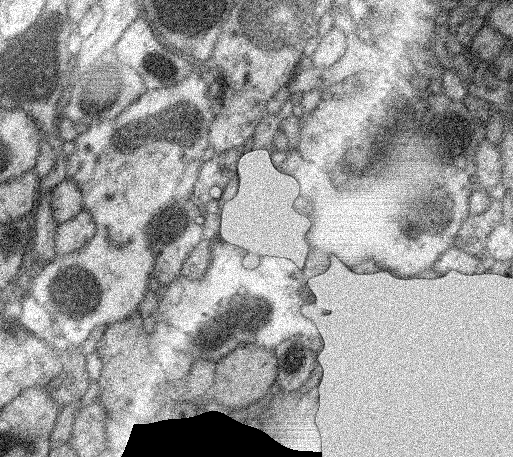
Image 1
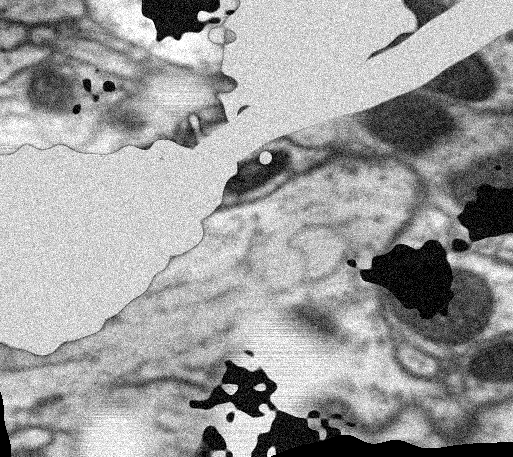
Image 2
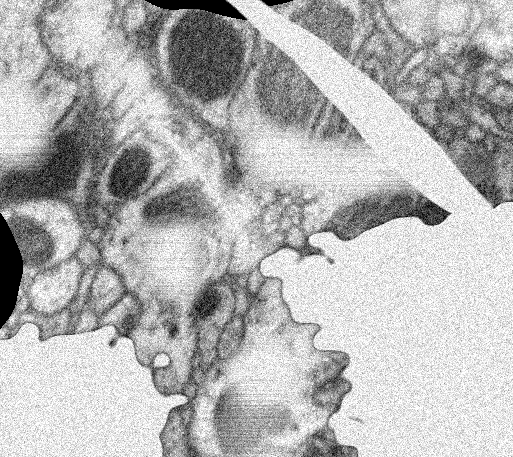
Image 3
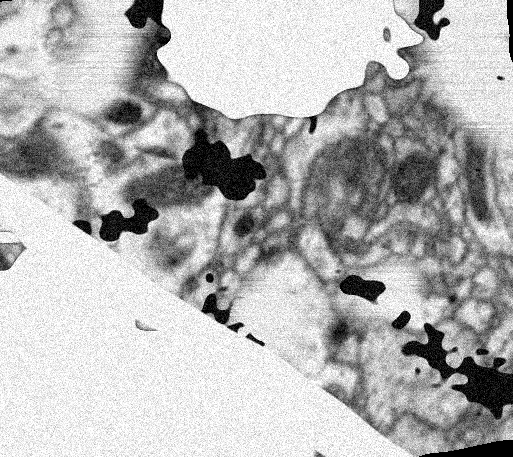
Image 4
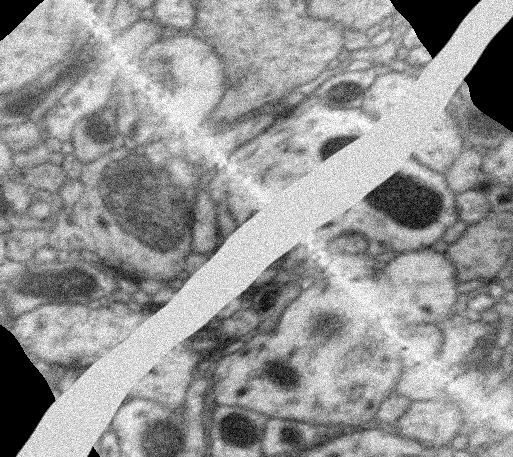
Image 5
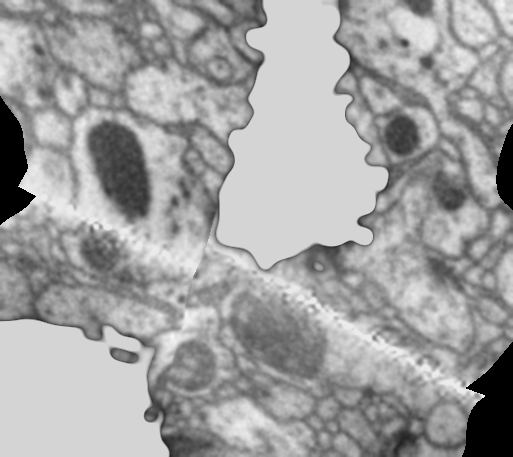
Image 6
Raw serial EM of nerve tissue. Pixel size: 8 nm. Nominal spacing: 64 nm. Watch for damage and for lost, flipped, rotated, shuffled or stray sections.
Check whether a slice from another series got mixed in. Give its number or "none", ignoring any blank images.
2

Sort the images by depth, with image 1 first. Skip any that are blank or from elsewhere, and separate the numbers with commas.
1, 3, 4, 5, 6

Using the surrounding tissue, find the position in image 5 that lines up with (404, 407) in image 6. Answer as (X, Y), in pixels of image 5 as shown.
(29, 226)

